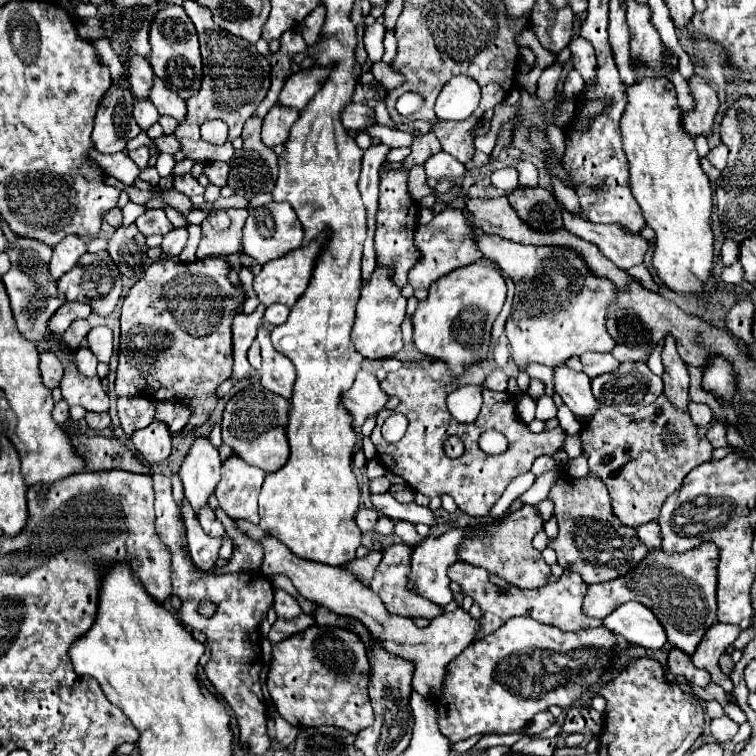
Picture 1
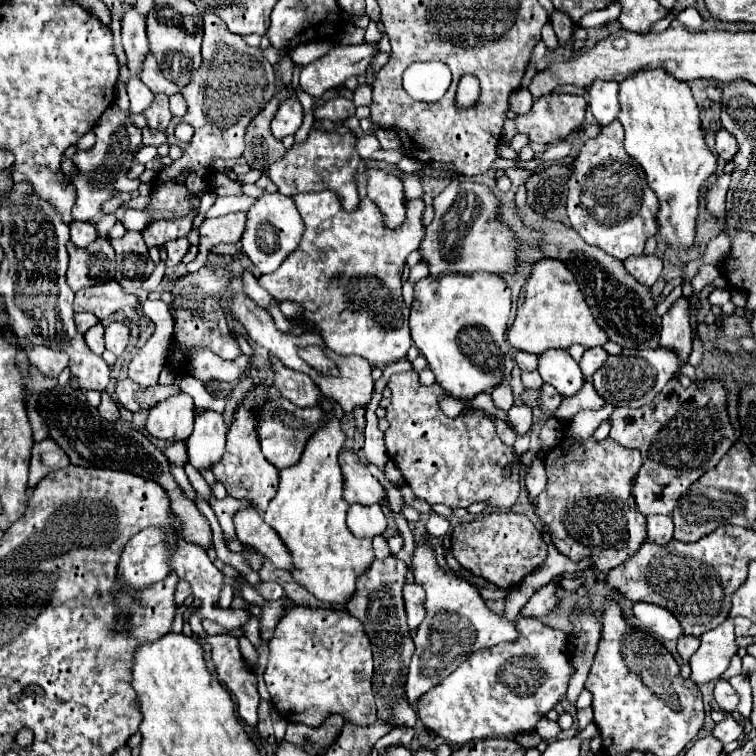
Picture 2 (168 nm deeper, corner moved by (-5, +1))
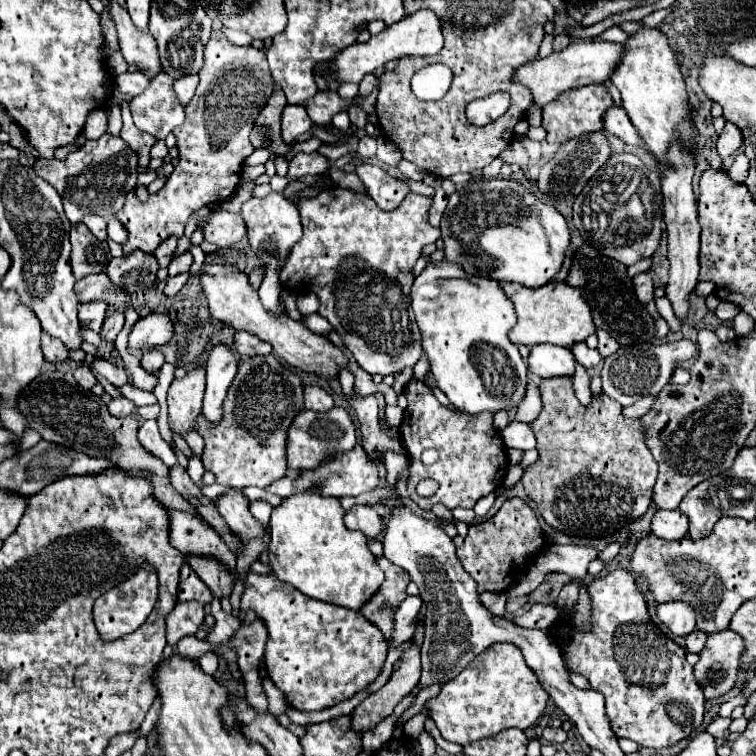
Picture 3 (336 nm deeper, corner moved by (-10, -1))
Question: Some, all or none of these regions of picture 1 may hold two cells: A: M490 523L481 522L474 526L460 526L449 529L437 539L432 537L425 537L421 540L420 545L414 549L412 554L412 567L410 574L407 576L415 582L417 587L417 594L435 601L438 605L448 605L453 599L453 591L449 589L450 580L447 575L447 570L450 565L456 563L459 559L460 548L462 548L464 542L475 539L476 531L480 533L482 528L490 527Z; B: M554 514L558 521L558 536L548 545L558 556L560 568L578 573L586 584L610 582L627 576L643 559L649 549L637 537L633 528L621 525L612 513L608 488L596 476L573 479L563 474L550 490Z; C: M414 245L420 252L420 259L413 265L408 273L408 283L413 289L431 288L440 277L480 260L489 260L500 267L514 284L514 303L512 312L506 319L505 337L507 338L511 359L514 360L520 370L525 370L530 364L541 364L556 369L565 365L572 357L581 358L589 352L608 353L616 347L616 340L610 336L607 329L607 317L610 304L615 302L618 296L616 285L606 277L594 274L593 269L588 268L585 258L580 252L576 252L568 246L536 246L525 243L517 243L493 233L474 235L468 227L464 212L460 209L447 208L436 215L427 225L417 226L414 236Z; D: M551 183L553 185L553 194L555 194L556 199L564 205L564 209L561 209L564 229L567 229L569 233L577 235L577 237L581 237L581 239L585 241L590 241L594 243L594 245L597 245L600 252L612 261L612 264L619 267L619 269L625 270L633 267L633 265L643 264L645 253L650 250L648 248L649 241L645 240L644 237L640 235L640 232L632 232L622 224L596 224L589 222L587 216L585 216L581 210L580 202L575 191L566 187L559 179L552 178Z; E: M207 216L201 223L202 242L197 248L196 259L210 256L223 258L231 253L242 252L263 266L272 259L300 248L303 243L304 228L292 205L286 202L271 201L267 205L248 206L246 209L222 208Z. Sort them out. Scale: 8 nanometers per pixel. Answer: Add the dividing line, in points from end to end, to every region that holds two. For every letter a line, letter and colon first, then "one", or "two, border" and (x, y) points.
A: one
B: one
C: two, border (475, 236), (472, 242), (485, 259)
D: two, border (563, 209), (571, 211), (580, 219), (587, 220)
E: two, border (247, 207), (248, 214), (242, 228), (242, 251)

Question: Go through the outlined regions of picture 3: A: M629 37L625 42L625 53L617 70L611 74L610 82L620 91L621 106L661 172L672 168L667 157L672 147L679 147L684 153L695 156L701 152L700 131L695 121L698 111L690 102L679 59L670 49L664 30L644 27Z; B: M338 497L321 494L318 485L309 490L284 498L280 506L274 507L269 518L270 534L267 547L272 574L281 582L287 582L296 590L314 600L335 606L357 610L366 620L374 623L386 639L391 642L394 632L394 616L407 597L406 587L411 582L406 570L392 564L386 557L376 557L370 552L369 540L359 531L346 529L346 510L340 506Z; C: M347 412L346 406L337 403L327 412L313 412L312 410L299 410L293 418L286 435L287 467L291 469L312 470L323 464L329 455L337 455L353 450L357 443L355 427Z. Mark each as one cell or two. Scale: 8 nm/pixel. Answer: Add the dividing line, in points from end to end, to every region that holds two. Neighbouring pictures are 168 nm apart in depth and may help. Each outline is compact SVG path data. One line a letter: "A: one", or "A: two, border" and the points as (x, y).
A: one
B: two, border (377, 557), (376, 565), (381, 570), (383, 579), (372, 596), (357, 610)
C: one

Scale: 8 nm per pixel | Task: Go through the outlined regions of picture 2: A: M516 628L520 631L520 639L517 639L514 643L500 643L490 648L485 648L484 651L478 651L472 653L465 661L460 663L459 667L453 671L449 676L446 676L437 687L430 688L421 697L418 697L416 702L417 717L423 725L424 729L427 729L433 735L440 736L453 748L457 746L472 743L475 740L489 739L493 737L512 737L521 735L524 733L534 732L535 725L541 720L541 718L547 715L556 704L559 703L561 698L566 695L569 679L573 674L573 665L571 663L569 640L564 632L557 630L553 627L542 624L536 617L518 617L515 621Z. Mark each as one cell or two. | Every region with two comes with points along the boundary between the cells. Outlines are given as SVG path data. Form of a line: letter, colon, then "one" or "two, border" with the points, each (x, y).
A: one

